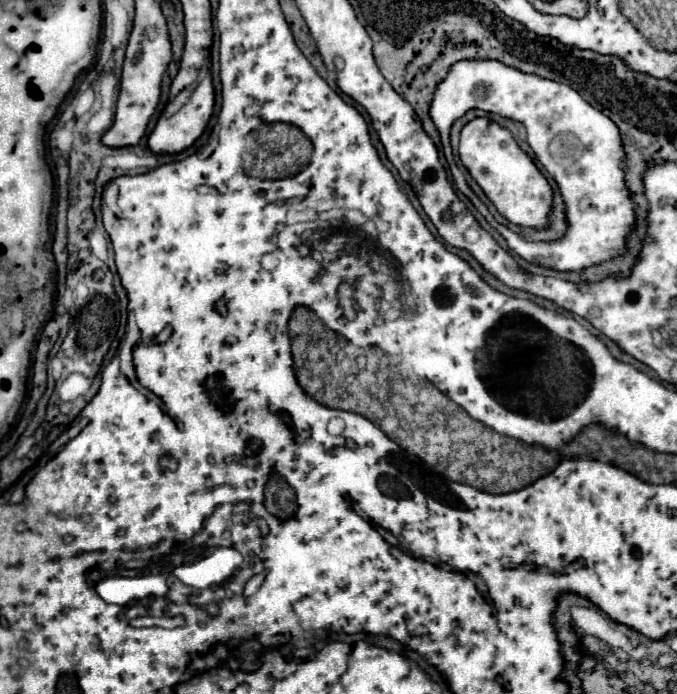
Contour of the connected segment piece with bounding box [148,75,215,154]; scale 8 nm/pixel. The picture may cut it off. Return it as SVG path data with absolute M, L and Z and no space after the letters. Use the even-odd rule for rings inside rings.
M206 76L202 82L199 83L191 98L186 102L186 106L174 114L174 116L160 116L154 132L148 138L148 146L154 154L178 154L186 148L190 148L200 134L204 132L212 111L214 111L215 96L211 76Z

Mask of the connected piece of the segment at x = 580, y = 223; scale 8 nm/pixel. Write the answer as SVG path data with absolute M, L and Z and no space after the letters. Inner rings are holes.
M464 60L454 64L446 80L437 85L430 116L436 128L440 130L444 156L448 160L458 190L472 200L472 204L488 220L488 224L496 228L506 238L508 246L526 262L554 270L582 270L586 266L600 264L616 254L626 252L626 236L634 226L634 202L630 200L630 192L622 178L624 170L620 168L620 160L624 158L624 150L620 144L620 132L616 124L608 120L608 116L604 116L588 102L584 102L584 98L576 90L558 82L544 80L540 76L528 76L524 72L516 72L516 68L508 67L497 60ZM468 110L484 110L504 118L520 120L526 126L528 132L526 142L530 144L538 162L556 180L560 196L564 198L566 204L564 220L568 224L566 236L550 242L522 240L508 226L498 224L494 216L488 212L486 204L468 188L450 150L450 126L454 124L454 120L458 120L456 116L462 118ZM558 134L574 134L576 142L582 144L582 152L576 160L568 162L554 160L550 144Z

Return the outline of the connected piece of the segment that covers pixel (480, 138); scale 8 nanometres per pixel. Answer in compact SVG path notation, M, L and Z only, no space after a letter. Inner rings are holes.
M476 118L466 124L460 134L460 160L508 222L528 228L544 228L548 224L548 212L552 208L552 188L534 166L534 162L526 156L526 152L520 150L520 146L506 128L488 118Z

